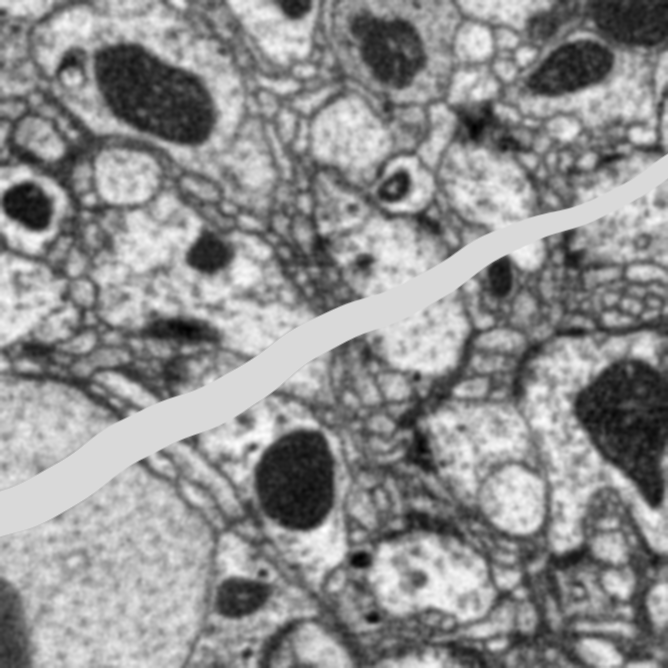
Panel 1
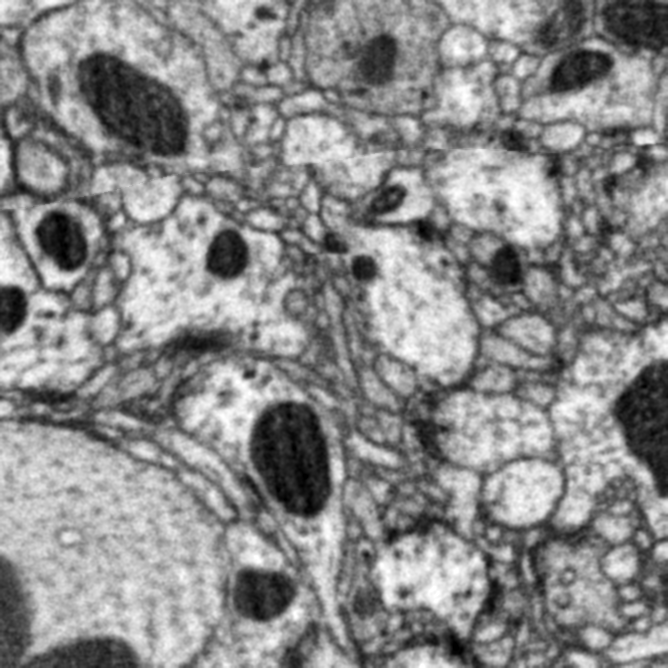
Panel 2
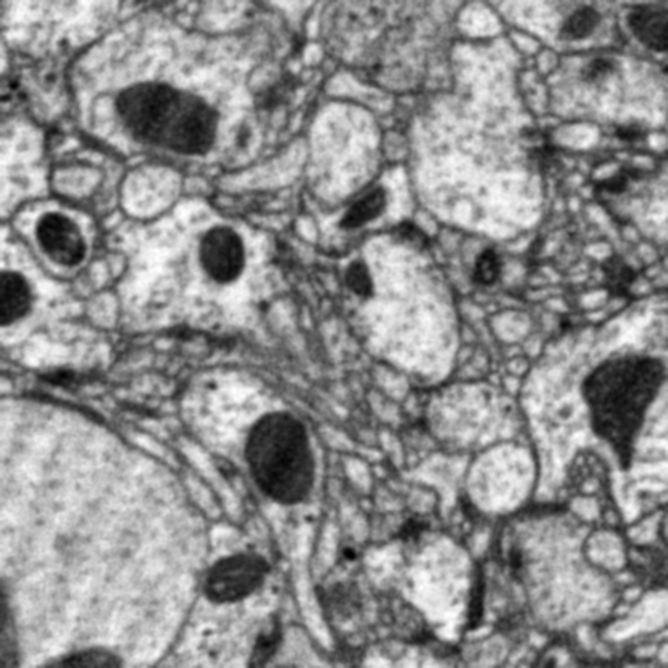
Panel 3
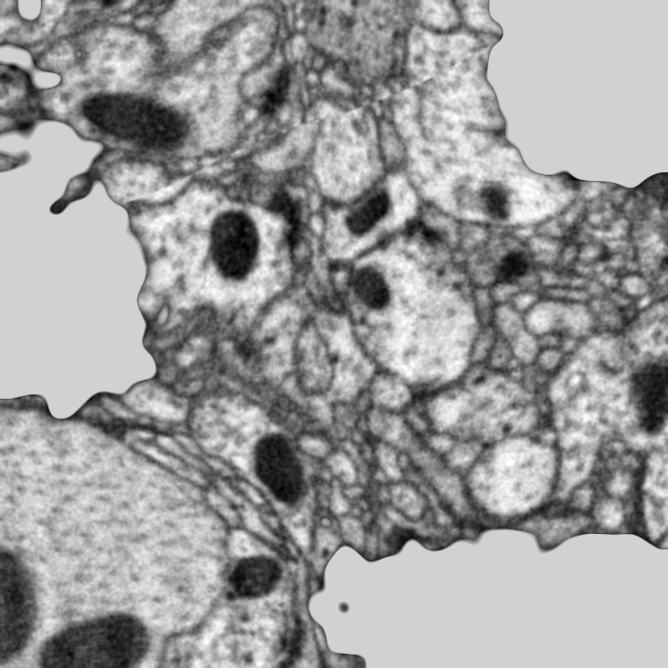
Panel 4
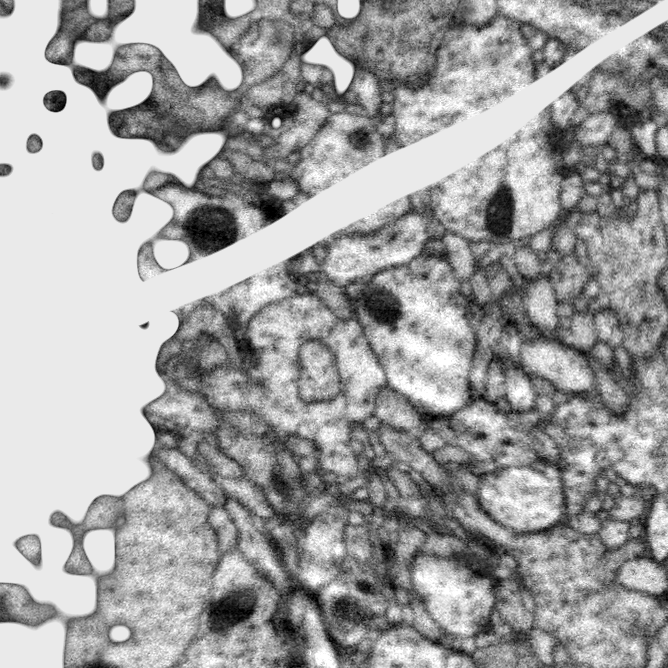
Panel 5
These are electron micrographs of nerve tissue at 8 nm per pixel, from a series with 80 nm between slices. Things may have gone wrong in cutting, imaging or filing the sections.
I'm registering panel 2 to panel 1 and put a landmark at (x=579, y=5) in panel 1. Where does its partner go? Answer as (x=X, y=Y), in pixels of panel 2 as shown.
(x=581, y=12)

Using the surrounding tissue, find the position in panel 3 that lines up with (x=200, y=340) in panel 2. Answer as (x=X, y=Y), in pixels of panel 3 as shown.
(x=195, y=342)

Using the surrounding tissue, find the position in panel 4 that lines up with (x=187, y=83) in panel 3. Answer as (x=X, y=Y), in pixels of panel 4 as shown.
(x=160, y=86)

